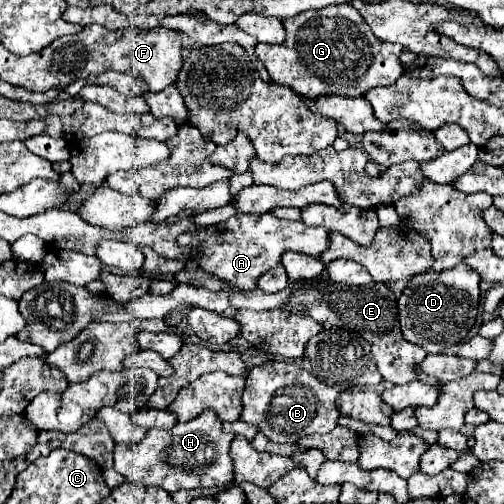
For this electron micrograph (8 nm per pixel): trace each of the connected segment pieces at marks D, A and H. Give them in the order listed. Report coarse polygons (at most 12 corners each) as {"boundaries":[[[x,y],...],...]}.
{"boundaries":[[[412,276],[398,298],[404,338],[440,354],[468,338],[480,276]],[[234,214],[180,234],[194,262],[256,290],[284,252],[318,256],[326,228]],[[212,410],[116,444],[114,470],[166,492],[228,486]]]}

